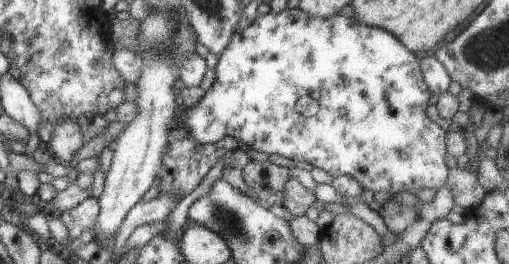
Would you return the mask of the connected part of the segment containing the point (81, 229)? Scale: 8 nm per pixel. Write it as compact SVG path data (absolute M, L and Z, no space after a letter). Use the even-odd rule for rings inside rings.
M90 196L80 201L72 210L61 214L61 220L67 226L70 244L73 247L83 246L88 238L94 236L99 209L99 202Z

